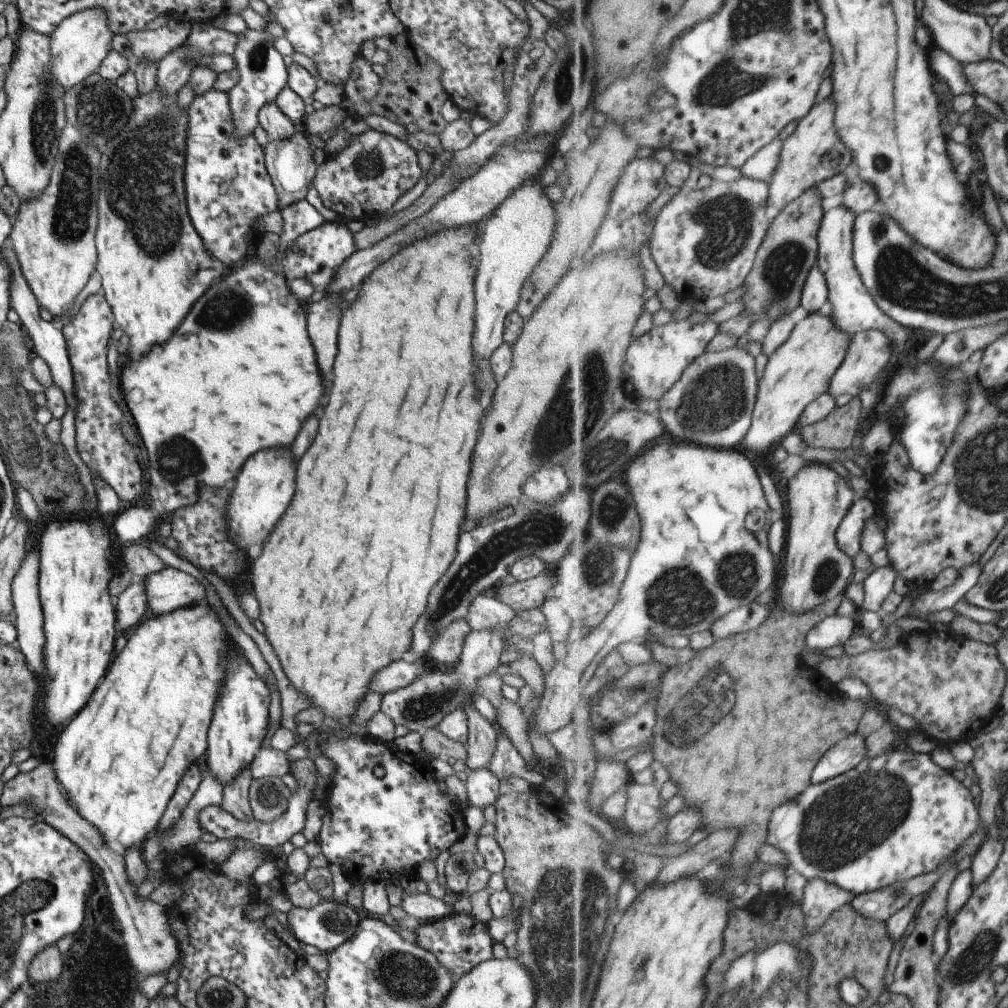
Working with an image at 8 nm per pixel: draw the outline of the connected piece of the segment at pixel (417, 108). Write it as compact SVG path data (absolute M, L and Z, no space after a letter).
M405 32L390 38L391 47L385 51L389 60L383 66L385 76L380 79L378 92L369 100L370 112L403 127L412 122L419 131L439 135L448 123L439 113L443 102L448 98L441 82L441 67L425 53L416 51Z

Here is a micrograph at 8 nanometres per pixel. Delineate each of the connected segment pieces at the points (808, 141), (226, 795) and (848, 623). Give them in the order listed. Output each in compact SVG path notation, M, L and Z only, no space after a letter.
M823 100L816 106L817 108L813 107L812 111L798 122L794 131L784 140L780 163L770 182L768 215L771 221L811 186L845 173L849 164L853 162L853 152L849 152L835 126L837 102Z
M247 768L223 786L222 803L219 804L223 810L244 823L252 820L252 812L248 803L248 786L250 782L250 769Z
M833 615L822 620L808 634L808 647L811 649L825 650L825 648L847 644L847 640L853 634L853 626L855 626L853 619L853 616L839 617Z

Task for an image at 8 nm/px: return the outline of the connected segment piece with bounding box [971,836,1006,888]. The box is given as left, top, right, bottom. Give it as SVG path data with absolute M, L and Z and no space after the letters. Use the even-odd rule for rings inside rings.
M989 836L980 846L977 854L971 860L972 888L980 885L995 870L1003 854L1005 843L1005 839Z

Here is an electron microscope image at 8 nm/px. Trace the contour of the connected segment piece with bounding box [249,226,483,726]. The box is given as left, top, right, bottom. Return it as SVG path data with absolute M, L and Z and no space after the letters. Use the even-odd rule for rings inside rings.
M455 226L455 228L447 228L445 232L435 232L433 236L425 236L425 238L419 238L419 240L413 240L411 244L403 246L399 252L395 252L389 260L381 262L367 278L365 282L369 282L369 290L365 290L365 282L361 284L359 292L357 292L357 298L351 302L351 306L347 310L341 312L341 322L339 322L339 332L337 332L337 356L335 356L335 362L333 362L333 380L331 380L331 388L329 388L329 398L327 398L327 404L325 404L325 412L323 416L319 418L319 428L317 428L317 436L313 438L311 446L307 452L303 452L303 456L299 458L297 462L297 478L295 478L295 494L289 502L289 506L285 508L281 520L275 524L269 540L265 542L263 546L263 552L259 554L259 558L251 564L251 588L255 590L255 598L259 602L259 610L261 610L261 622L265 626L265 636L269 640L269 644L273 646L279 662L281 662L281 668L283 672L287 674L287 680L295 686L295 690L303 692L305 696L309 696L309 700L319 706L323 710L324 722L333 722L333 724L341 724L341 718L346 718L350 723L352 717L353 708L355 708L355 702L359 700L368 690L367 682L371 678L371 674L383 666L387 666L389 662L397 660L403 652L407 654L409 648L409 628L413 626L413 622L417 620L417 616L424 610L425 600L427 600L427 594L429 594L429 588L433 586L433 582L439 580L439 576L447 570L449 563L452 561L453 555L455 554L455 544L457 544L457 534L459 534L459 528L461 528L461 518L463 518L463 506L465 506L465 480L467 480L467 474L469 474L469 464L471 464L471 450L473 450L473 444L475 444L475 438L477 438L477 432L479 432L479 418L483 414L483 408L481 404L477 402L479 400L479 390L475 388L475 360L473 360L473 352L471 352L471 334L473 334L473 274L475 274L475 264L473 264L473 258L469 254L469 246L475 242L475 228L473 226Z

